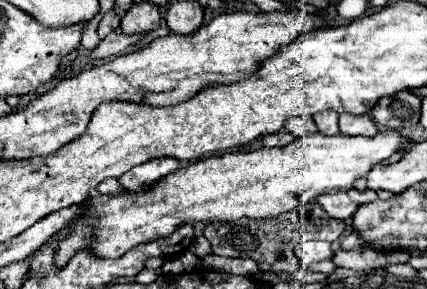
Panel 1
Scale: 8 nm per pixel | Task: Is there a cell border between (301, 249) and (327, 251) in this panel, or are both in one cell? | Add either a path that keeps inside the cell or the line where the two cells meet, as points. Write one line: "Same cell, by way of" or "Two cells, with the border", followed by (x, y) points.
Same cell, by way of (313, 254)

